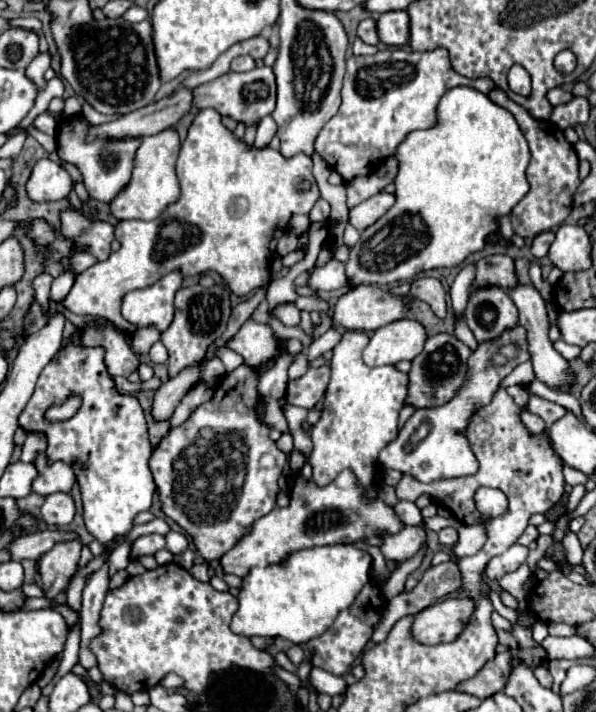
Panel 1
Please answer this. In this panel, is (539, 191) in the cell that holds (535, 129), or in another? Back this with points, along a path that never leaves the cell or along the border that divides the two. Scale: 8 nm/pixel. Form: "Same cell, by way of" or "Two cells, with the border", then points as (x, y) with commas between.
Same cell, by way of (545, 151), (540, 176)

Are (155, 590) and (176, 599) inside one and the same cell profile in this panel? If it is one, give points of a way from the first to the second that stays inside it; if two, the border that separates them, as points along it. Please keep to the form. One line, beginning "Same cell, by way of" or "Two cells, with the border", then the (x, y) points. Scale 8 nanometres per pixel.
Same cell, by way of (165, 593)

